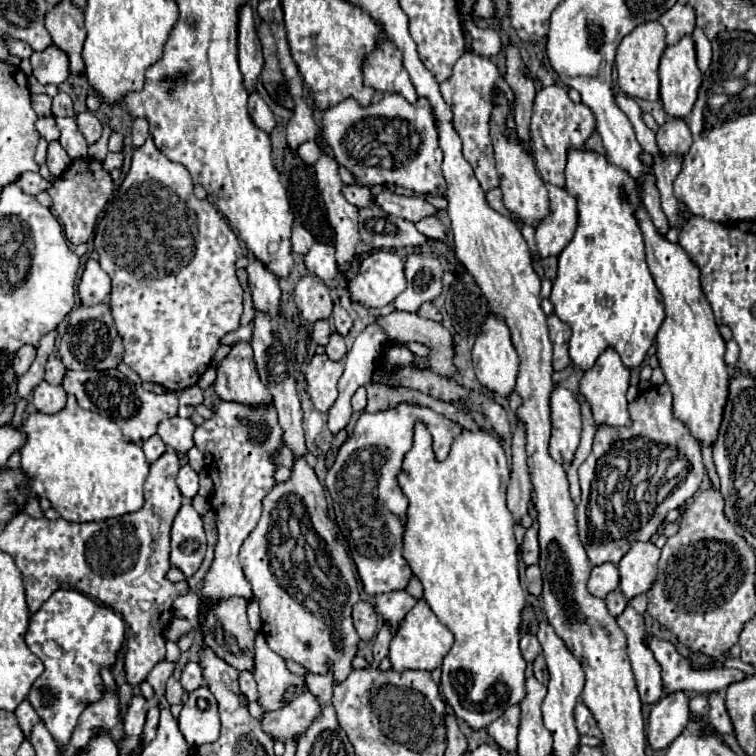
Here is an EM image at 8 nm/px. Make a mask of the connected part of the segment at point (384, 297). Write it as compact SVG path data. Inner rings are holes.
M376 250L364 256L358 276L348 282L354 302L366 308L390 304L406 288L404 258L392 250Z

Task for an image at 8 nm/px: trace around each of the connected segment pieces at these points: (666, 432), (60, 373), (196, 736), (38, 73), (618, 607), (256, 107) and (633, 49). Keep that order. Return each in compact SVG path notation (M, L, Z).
M666 382L640 390L638 398L628 404L628 412L632 418L632 426L614 428L608 424L600 424L596 428L592 452L586 462L578 468L582 488L582 500L576 512L578 532L594 566L604 562L618 564L620 556L628 552L634 542L648 542L656 534L658 526L664 522L668 510L684 506L684 502L694 496L706 474L698 440L688 432L688 428L680 420L672 416L672 392Z
M50 356L46 362L46 376L44 380L50 384L62 384L62 378L66 374L66 366L58 356Z
M200 686L188 694L178 718L180 732L190 746L200 746L216 740L220 734L218 704L208 686Z
M48 46L42 52L34 52L30 56L32 74L38 78L40 84L62 84L70 76L68 54L58 46Z
M618 588L612 590L612 592L604 598L604 602L606 602L608 612L610 612L612 616L620 616L620 614L624 612L624 608L626 608L626 598L624 598L624 594L622 594Z
M252 90L248 94L248 112L252 116L252 120L256 122L256 126L264 132L272 132L274 128L274 116L270 112L270 108L266 106L266 102L262 100L262 96L258 94L258 90Z
M644 22L622 38L622 42L616 50L616 70L618 70L618 86L628 96L642 98L642 100L658 100L660 98L658 62L660 62L664 48L666 48L666 32L660 22Z

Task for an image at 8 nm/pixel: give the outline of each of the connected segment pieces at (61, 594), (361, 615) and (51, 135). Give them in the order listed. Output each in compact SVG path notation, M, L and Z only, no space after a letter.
M72 588L56 590L42 604L42 608L30 616L30 626L26 632L26 644L44 662L46 668L36 678L36 682L32 684L30 694L28 694L28 702L32 704L36 714L42 718L42 722L46 724L46 728L50 730L50 734L54 736L54 740L58 742L60 748L64 748L70 742L70 738L78 726L78 718L80 718L82 710L88 704L94 704L104 696L104 682L100 678L100 670L112 668L116 664L116 656L122 648L122 642L124 642L124 620L122 620L122 616L116 614L112 608L100 606L98 602L88 598L86 594L72 590Z
M360 600L352 610L352 618L354 618L354 626L356 626L356 630L364 642L368 642L376 636L378 616L376 616L376 610L372 604Z
M42 116L36 120L36 130L40 132L40 136L44 136L48 142L58 140L60 138L60 130L56 126L56 118L54 116Z

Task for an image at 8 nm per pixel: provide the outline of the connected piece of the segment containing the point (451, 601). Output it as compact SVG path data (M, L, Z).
M416 424L416 428L414 428L414 446L404 458L398 482L400 482L402 492L410 500L406 532L404 532L404 558L408 560L408 566L420 578L420 582L424 586L424 600L428 602L432 612L438 616L438 620L444 626L448 626L448 630L456 636L456 642L454 642L452 650L444 656L444 662L442 662L442 680L440 680L442 698L454 710L454 714L458 718L462 718L472 730L488 728L496 718L500 718L504 714L506 708L518 704L524 698L524 668L526 668L526 660L522 658L522 652L520 652L520 646L518 646L518 642L520 642L520 618L522 618L522 610L526 606L526 598L524 598L524 590L520 588L520 580L518 580L518 544L516 544L516 538L514 538L514 518L512 518L512 514L506 506L506 488L508 488L508 482L510 482L510 468L508 468L504 450L498 442L498 436L494 436L494 434L488 434L484 430L478 430L476 434L472 434L470 430L462 430L462 434L454 440L448 458L444 462L436 462L434 452L432 452L430 432L426 430L424 424Z

